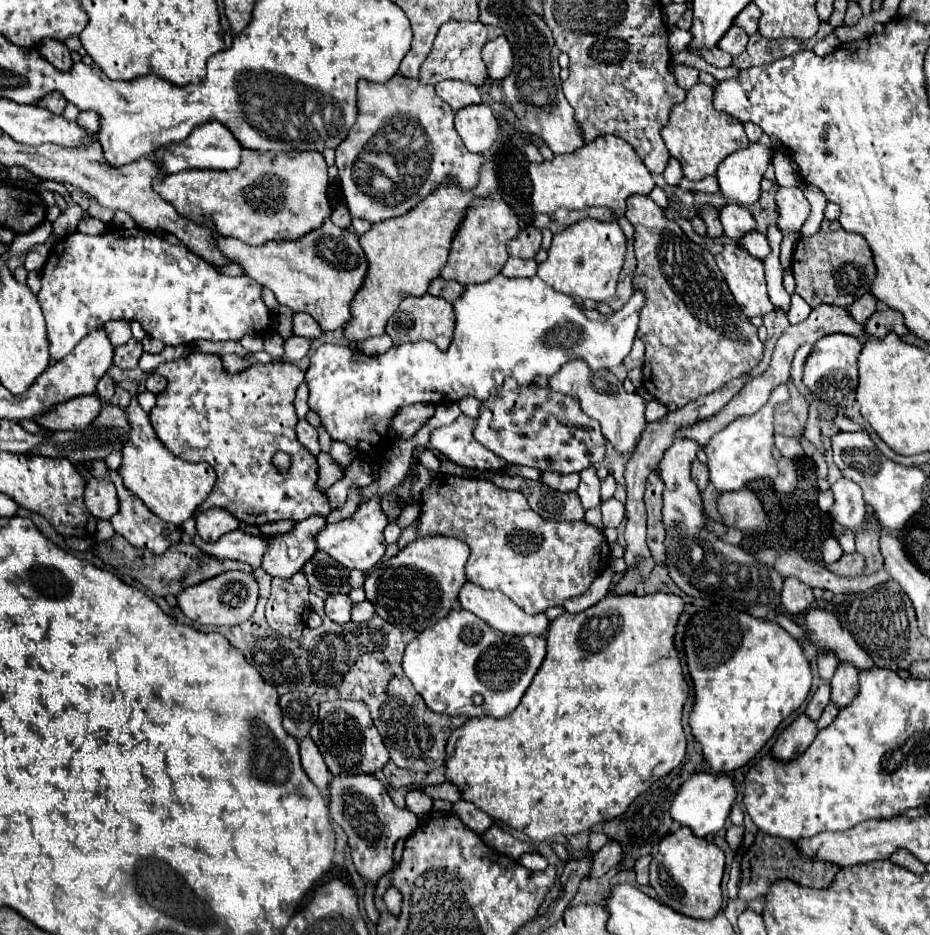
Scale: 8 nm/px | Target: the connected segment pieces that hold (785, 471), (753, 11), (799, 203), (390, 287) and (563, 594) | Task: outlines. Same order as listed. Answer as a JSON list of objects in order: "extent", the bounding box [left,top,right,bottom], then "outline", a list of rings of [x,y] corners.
[{"extent":[775,459,797,495],"outline":[[[779,459],[779,477],[775,479],[775,491],[783,495],[791,495],[797,487],[797,471],[791,459]]]},{"extent":[735,3,761,35],"outline":[[[755,3],[747,5],[747,9],[743,9],[743,13],[739,13],[739,17],[735,19],[735,25],[741,27],[747,35],[753,35],[757,31],[757,23],[759,23],[761,11]]]},{"extent":[775,187,811,235],"outline":[[[779,187],[775,201],[779,205],[779,229],[787,235],[799,231],[811,213],[811,207],[803,195],[803,189]]]},{"extent":[343,161,497,345],"outline":[[[487,161],[481,169],[477,189],[467,193],[451,183],[449,185],[445,183],[427,199],[423,199],[421,205],[411,209],[411,213],[375,223],[373,229],[369,229],[365,235],[359,237],[359,243],[369,263],[369,271],[361,289],[351,301],[353,319],[343,327],[343,337],[351,345],[357,345],[369,337],[383,335],[387,319],[395,313],[403,297],[427,293],[429,281],[435,279],[443,269],[443,265],[447,263],[451,239],[455,235],[455,229],[459,227],[459,221],[463,219],[465,209],[471,205],[471,199],[489,197],[491,193],[495,193],[495,189],[497,189],[495,165]]]},{"extent":[417,475,609,615],"outline":[[[435,475],[429,489],[421,495],[421,515],[417,531],[425,535],[451,535],[467,541],[471,555],[467,561],[467,579],[483,589],[499,589],[523,611],[535,615],[549,607],[563,605],[563,601],[581,595],[593,579],[609,565],[609,545],[603,533],[585,521],[559,525],[539,517],[519,491],[507,491],[485,479],[469,479],[455,475]]]}]

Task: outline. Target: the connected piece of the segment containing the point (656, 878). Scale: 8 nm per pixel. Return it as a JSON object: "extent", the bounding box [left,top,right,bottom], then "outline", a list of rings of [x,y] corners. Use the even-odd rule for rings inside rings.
{"extent":[649,827,725,919],"outline":[[[681,827],[659,841],[649,867],[651,887],[657,891],[659,899],[677,913],[695,919],[711,919],[721,909],[723,865],[725,855],[715,843],[703,837],[695,837],[691,829]]]}

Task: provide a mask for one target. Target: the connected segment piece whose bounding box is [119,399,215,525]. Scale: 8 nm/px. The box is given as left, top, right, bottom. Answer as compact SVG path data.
M137 399L127 405L131 437L123 445L123 463L119 467L119 475L129 491L133 491L151 513L169 521L173 525L181 525L191 519L199 505L209 497L215 487L215 471L207 463L185 463L175 457L167 447L155 437L155 429L149 423L149 415L141 409Z

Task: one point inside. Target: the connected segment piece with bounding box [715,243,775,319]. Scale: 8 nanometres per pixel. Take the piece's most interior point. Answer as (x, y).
(744, 274)

